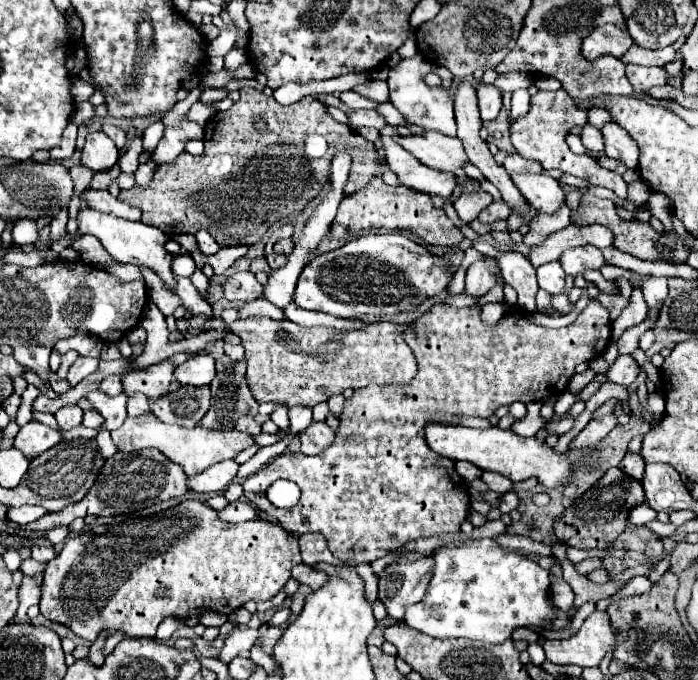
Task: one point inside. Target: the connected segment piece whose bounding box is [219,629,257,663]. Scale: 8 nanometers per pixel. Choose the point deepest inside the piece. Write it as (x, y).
(239, 640)

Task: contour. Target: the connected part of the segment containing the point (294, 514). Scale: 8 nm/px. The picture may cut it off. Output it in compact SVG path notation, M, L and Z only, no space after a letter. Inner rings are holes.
M445 301L437 303L403 333L403 339L407 339L407 345L413 349L419 365L417 375L407 387L367 385L363 389L355 389L353 397L345 401L339 417L341 425L327 451L313 457L303 453L283 453L275 457L255 475L247 477L243 483L243 495L259 511L279 521L287 531L323 533L329 543L329 551L335 557L345 559L347 551L355 549L357 563L371 563L419 537L457 533L469 513L469 485L455 473L455 463L451 463L451 459L435 455L435 451L431 451L423 441L423 427L429 421L427 411L487 419L497 407L513 401L531 403L559 397L567 389L575 367L599 357L607 349L607 341L611 339L609 329L609 311L599 301L589 301L569 327L558 329L529 323L529 311L525 309L513 309L513 313L507 311L495 327L489 327L483 323L481 309L477 307L459 309L447 305ZM277 479L287 479L299 485L301 499L295 507L279 509L267 499L267 487Z

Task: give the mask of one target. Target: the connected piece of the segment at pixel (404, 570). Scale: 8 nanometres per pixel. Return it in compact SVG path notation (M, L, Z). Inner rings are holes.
M421 557L421 559L415 559L415 561L391 563L381 571L381 575L379 575L379 599L387 607L389 617L401 621L405 607L423 599L427 583L431 579L431 573L433 573L433 557Z

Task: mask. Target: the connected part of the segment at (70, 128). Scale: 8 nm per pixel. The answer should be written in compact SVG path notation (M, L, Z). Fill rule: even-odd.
M71 121L71 123L65 127L65 131L63 131L61 143L49 151L49 153L51 153L51 159L53 159L53 161L69 159L69 157L75 153L75 137L77 137L77 125Z

